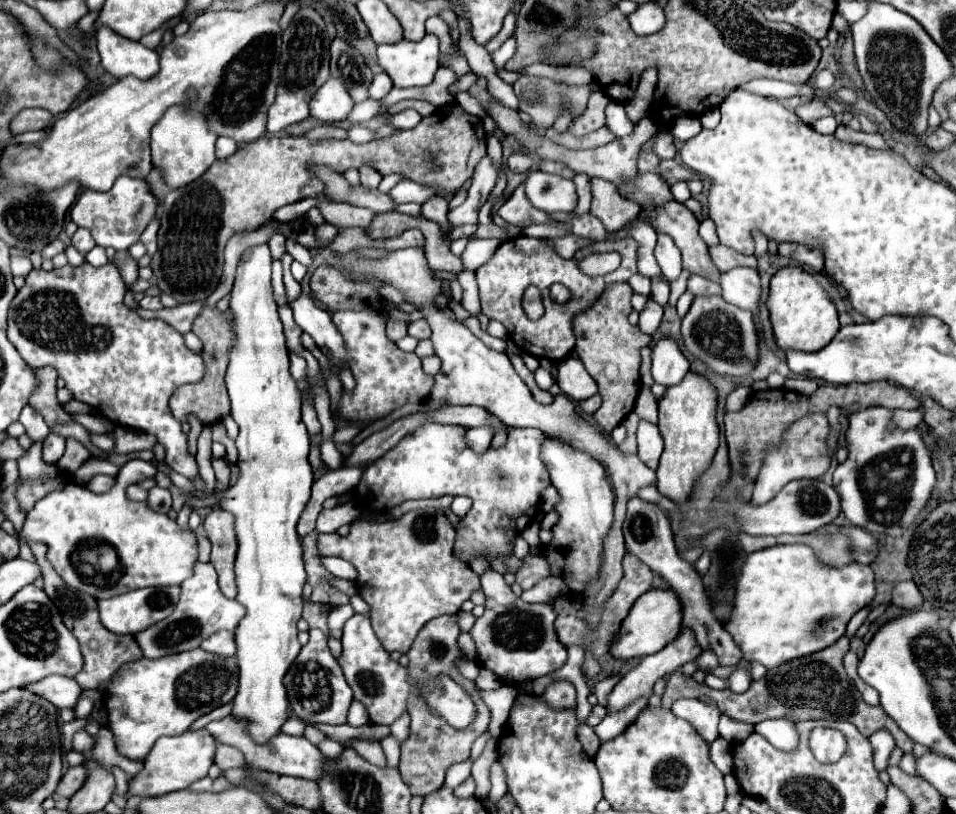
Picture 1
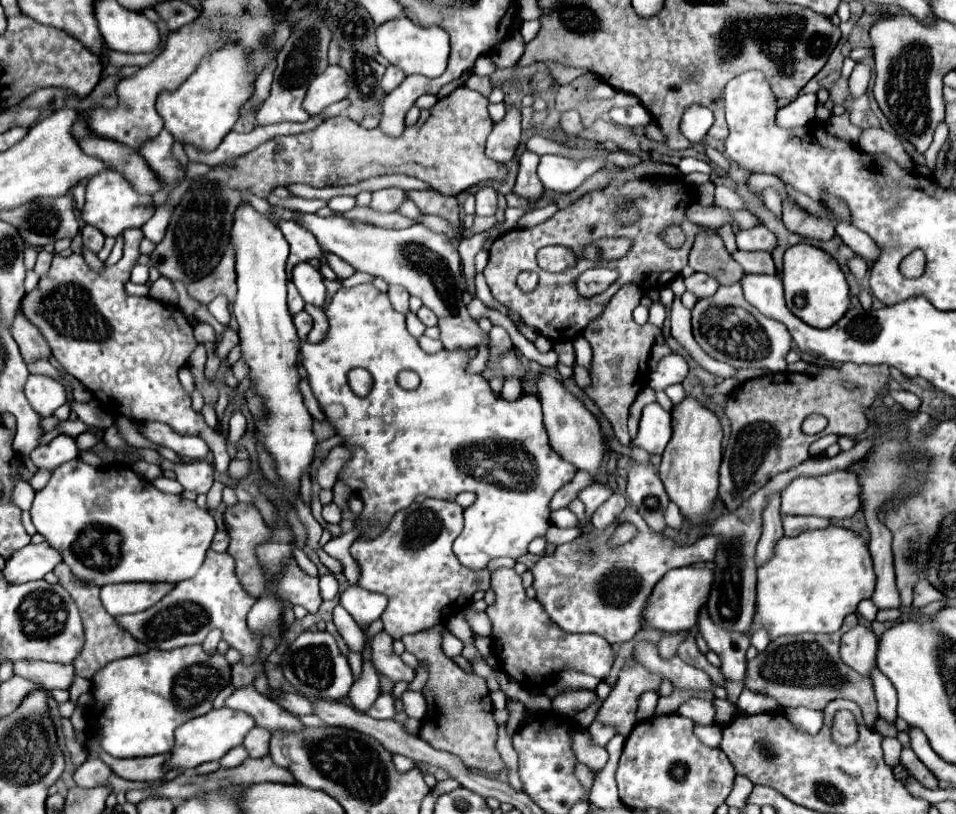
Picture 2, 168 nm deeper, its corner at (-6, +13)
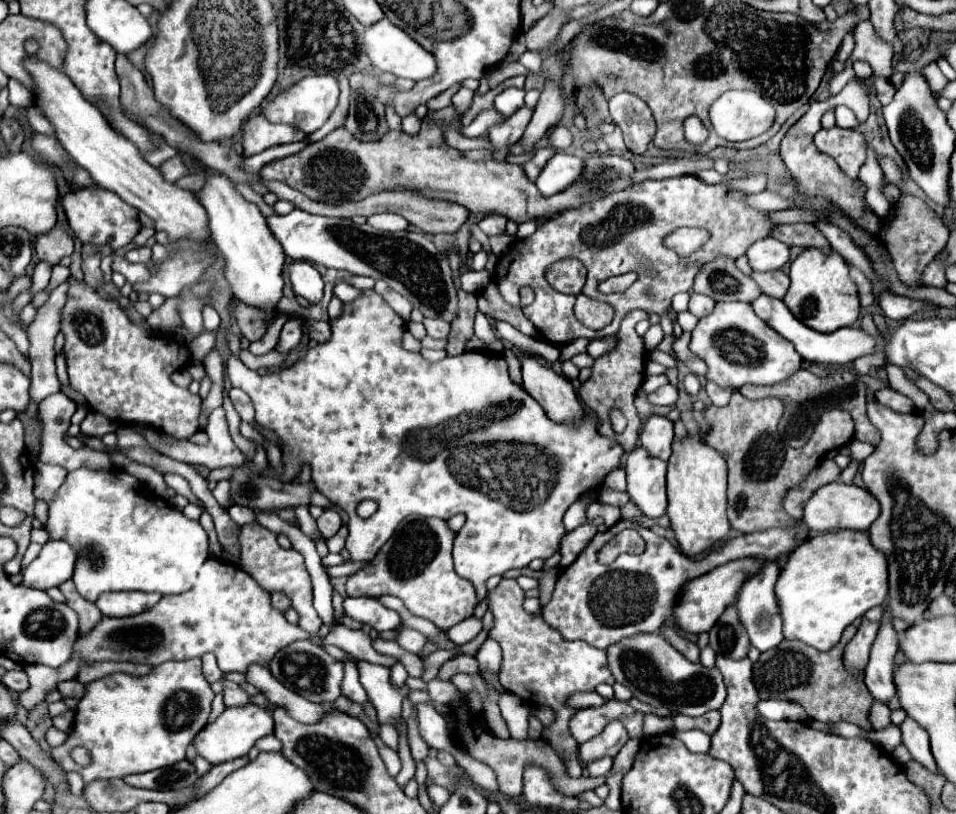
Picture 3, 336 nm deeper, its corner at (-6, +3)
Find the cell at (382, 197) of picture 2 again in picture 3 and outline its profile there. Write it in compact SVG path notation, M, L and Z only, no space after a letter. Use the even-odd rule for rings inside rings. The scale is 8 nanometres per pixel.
M379 213L367 219L367 223L375 229L381 231L401 231L407 229L409 223L400 215L393 215L393 213Z

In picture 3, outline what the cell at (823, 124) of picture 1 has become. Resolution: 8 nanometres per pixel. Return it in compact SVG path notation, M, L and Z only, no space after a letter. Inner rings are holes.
M837 107L835 109L835 117L837 117L837 125L839 127L847 127L847 129L857 127L857 119L855 119L853 111L847 109L847 107Z

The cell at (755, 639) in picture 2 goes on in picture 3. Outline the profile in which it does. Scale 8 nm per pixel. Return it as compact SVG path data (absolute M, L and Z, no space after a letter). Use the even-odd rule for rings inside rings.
M765 563L751 579L747 579L743 583L739 601L737 601L737 609L739 609L739 621L743 621L743 627L747 629L747 635L751 639L751 645L757 647L761 653L777 647L783 641L783 631L781 631L781 619L779 619L779 611L777 611L777 603L775 603L775 595L773 595L773 585L775 579L779 575L779 563Z

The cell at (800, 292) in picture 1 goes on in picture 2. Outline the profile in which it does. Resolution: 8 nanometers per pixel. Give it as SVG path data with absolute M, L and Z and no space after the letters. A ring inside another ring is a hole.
M799 243L785 251L783 285L787 307L811 327L827 329L835 325L849 309L849 285L839 263L829 253L809 243Z

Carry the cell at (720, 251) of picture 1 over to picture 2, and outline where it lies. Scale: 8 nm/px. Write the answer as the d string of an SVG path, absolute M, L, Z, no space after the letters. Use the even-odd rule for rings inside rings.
M735 251L733 259L747 271L747 273L759 273L759 275L777 275L777 267L771 259L771 253L763 251Z

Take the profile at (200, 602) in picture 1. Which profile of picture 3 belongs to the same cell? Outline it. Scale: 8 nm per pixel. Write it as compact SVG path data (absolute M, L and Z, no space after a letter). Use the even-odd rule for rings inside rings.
M211 557L203 563L197 585L193 585L193 589L179 595L165 595L151 611L139 613L135 617L103 617L91 633L87 633L85 637L77 637L75 653L71 661L63 667L52 669L45 665L25 664L23 668L30 685L29 689L19 693L17 705L27 711L35 709L41 701L45 701L47 693L57 689L61 681L75 679L79 659L113 659L159 665L165 661L201 657L203 653L213 651L217 657L217 665L223 673L247 673L253 663L267 667L279 649L299 639L309 639L315 645L321 643L317 635L303 631L299 625L287 623L283 613L271 607L269 593L263 591L255 583L255 579L251 579L251 575L247 575L239 565Z

